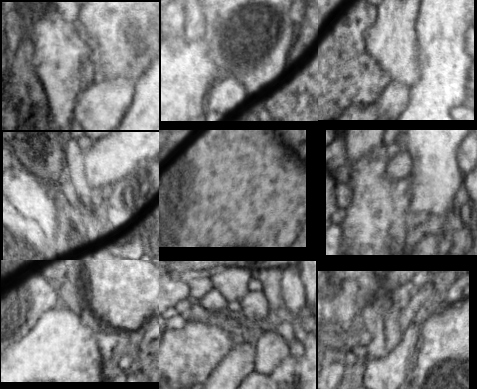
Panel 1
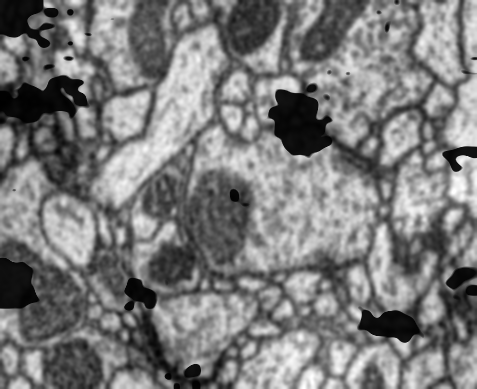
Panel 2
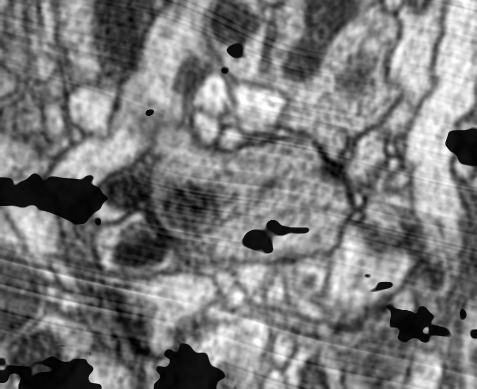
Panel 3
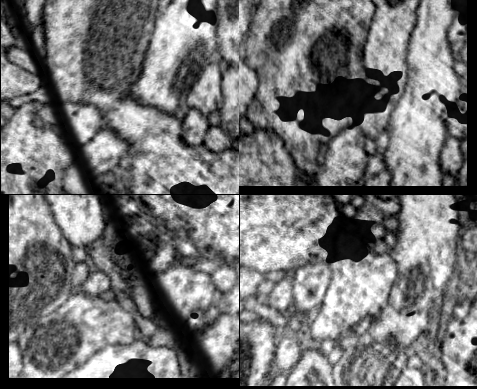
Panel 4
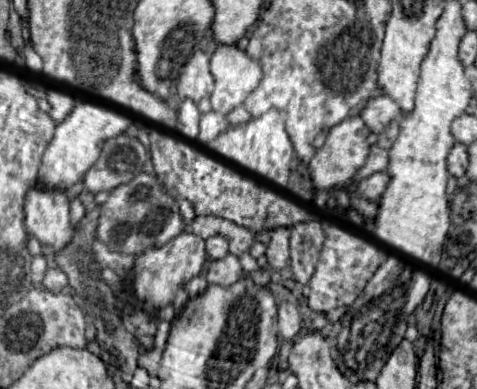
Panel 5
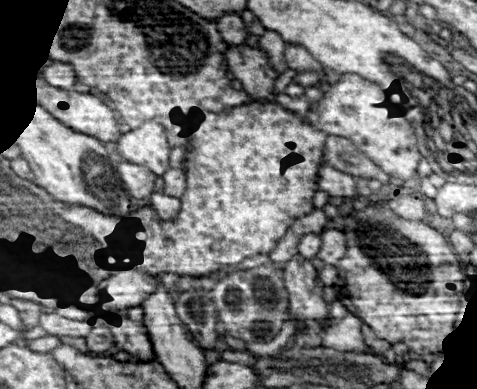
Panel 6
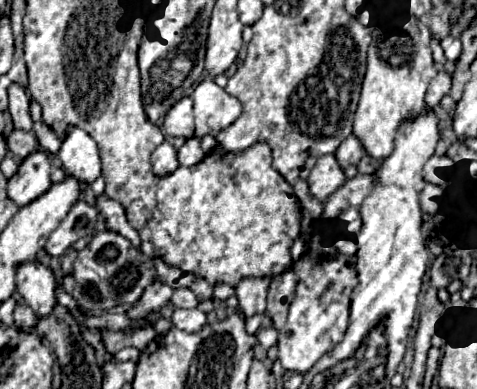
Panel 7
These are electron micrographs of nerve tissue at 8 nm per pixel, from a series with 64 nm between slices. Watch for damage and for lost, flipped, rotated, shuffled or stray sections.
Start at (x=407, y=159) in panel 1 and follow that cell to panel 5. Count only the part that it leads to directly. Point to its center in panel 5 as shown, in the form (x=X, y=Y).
(x=372, y=188)

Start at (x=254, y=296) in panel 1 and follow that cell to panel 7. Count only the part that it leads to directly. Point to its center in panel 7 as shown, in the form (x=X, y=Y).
(x=252, y=293)

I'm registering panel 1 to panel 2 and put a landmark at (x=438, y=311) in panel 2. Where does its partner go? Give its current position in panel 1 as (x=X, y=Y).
(x=364, y=333)

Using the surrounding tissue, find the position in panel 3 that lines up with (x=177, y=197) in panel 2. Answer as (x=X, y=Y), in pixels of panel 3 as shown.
(x=144, y=193)

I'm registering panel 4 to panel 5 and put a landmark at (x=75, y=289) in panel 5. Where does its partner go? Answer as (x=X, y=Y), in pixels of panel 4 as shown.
(x=118, y=292)

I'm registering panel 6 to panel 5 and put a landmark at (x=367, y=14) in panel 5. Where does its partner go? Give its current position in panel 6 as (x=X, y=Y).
(x=139, y=3)

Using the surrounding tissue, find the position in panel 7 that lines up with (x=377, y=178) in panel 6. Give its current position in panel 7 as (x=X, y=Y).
(x=273, y=338)

